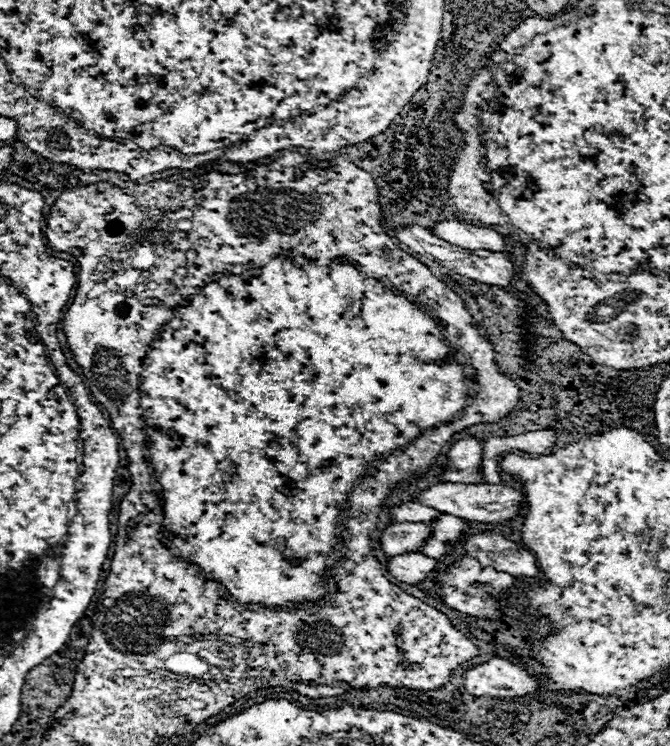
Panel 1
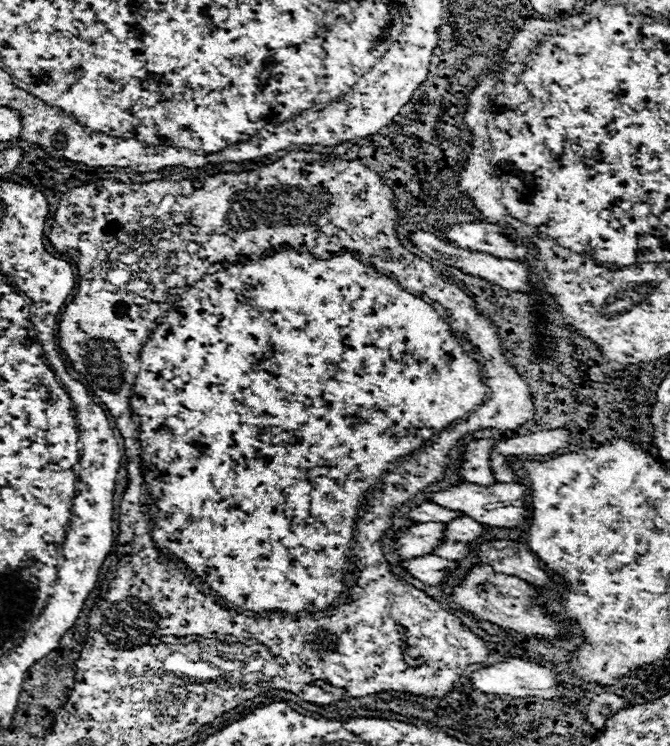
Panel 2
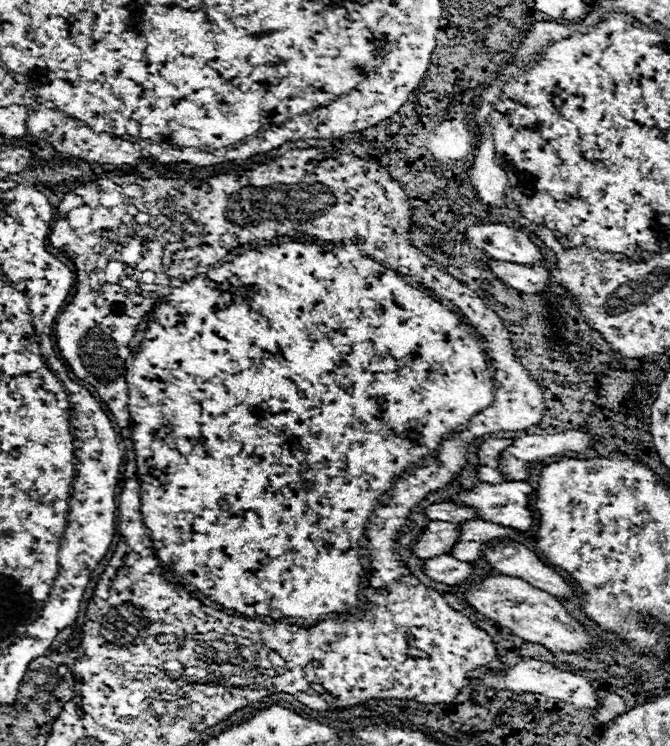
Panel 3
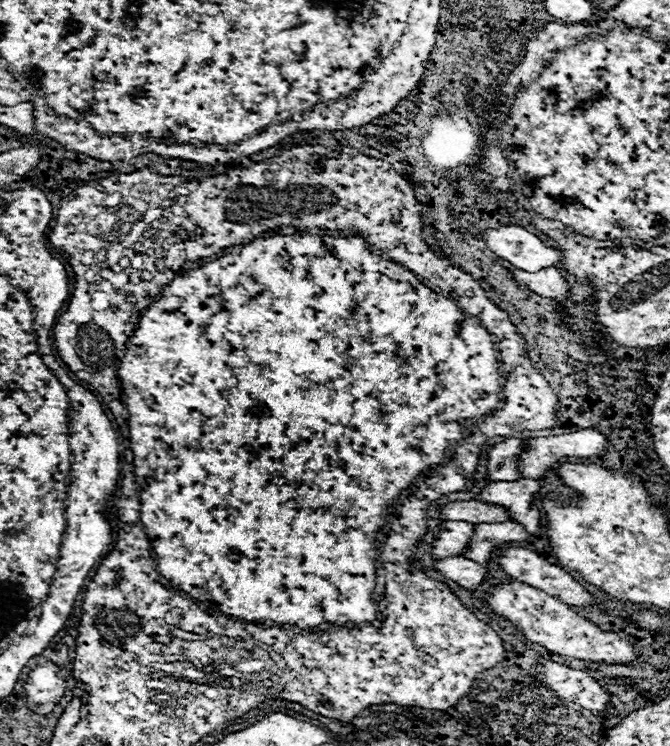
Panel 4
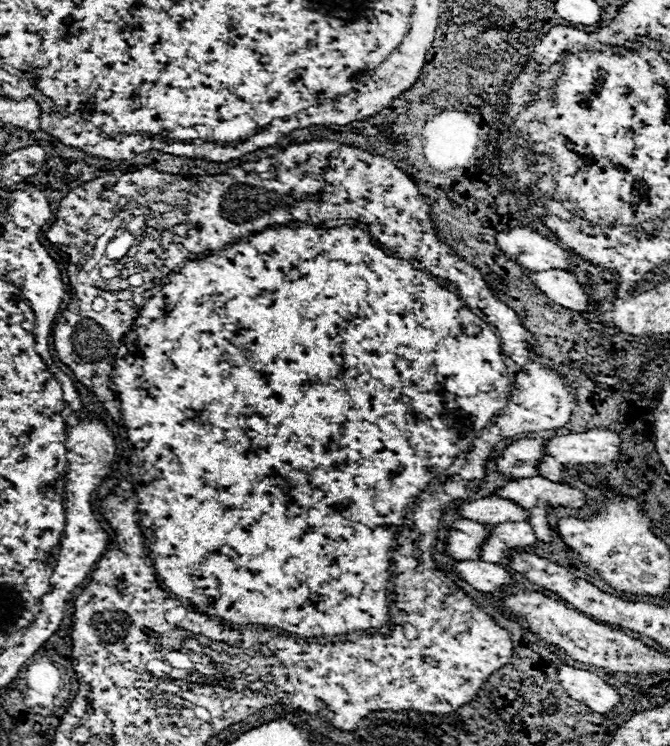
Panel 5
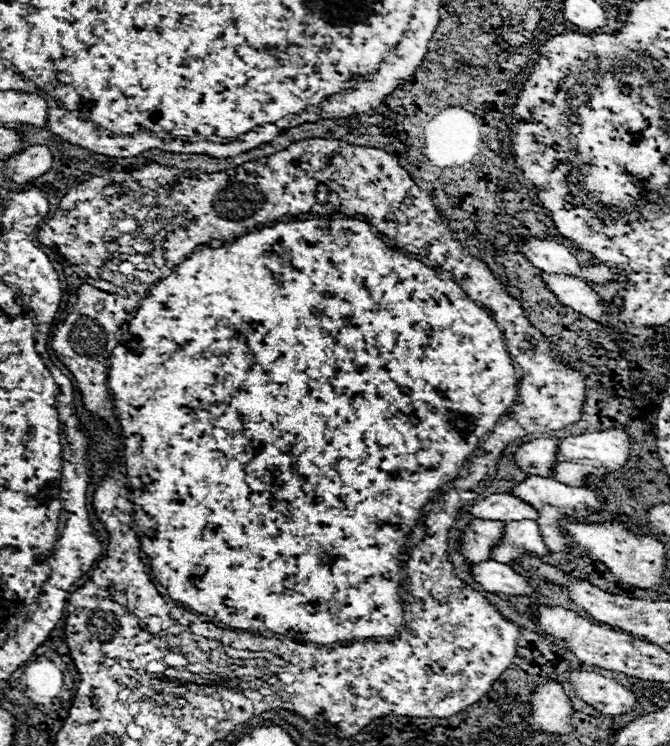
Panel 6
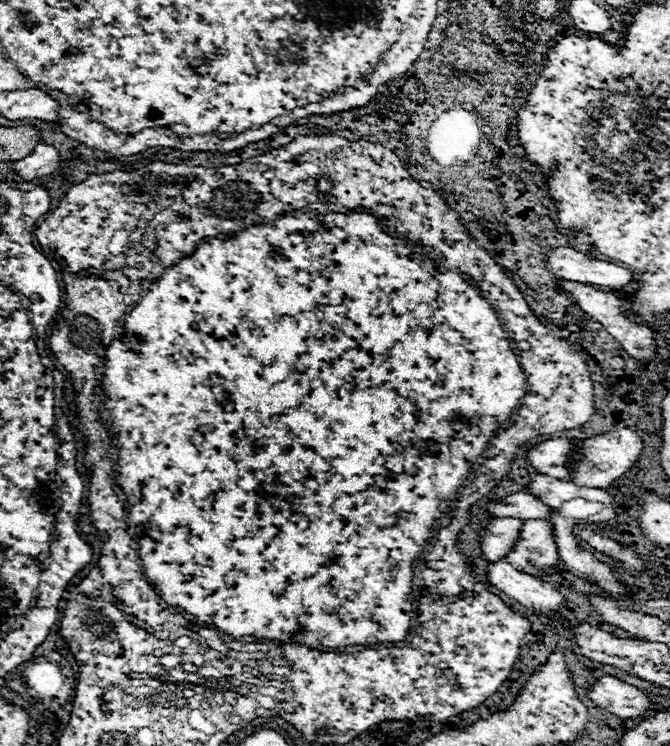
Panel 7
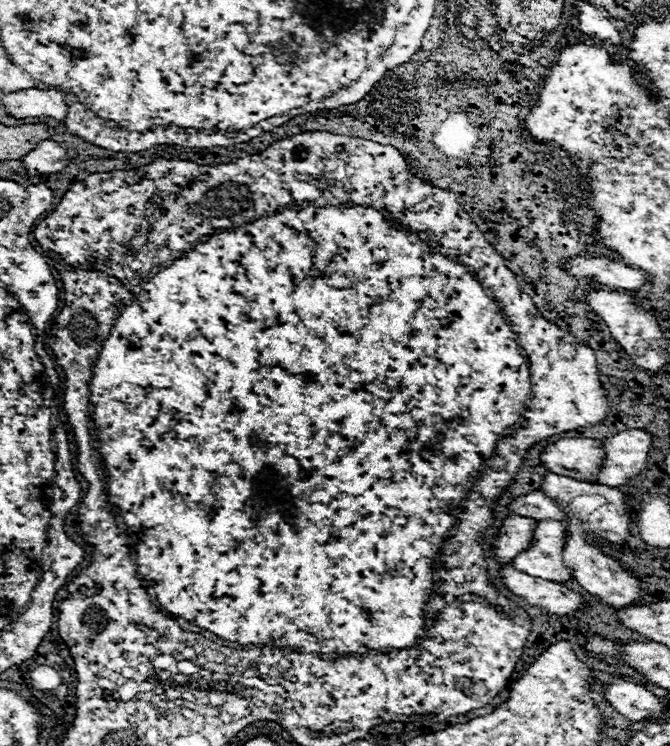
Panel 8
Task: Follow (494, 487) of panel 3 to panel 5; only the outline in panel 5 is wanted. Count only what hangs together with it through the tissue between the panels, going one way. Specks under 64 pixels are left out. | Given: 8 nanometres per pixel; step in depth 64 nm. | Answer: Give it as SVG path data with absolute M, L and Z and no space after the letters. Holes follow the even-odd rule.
M532 476L532 478L520 478L520 480L512 480L508 482L506 486L494 490L494 496L500 496L504 500L510 500L514 504L518 504L520 508L524 508L530 516L528 516L528 522L532 524L534 528L534 534L538 540L542 542L552 542L556 538L554 530L550 528L550 524L546 522L546 506L586 506L588 503L588 497L584 492L580 490L574 490L570 486L564 486L564 484L556 484L556 482L550 482L546 478L540 478L540 476Z

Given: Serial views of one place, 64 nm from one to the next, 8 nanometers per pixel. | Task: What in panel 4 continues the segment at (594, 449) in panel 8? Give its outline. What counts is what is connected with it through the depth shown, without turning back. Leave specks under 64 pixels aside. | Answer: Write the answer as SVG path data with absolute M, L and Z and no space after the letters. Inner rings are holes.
M508 438L488 446L486 478L492 482L504 482L504 480L512 482L520 478L516 472L516 458L520 454L520 448L522 448L520 438Z

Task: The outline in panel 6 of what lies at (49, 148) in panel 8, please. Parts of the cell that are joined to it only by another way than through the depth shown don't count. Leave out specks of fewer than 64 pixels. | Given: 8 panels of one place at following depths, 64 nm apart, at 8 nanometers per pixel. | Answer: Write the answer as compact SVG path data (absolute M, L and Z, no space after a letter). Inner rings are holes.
M28 146L18 152L18 156L10 156L4 162L4 176L12 184L26 184L32 178L48 172L52 166L52 154L46 146Z

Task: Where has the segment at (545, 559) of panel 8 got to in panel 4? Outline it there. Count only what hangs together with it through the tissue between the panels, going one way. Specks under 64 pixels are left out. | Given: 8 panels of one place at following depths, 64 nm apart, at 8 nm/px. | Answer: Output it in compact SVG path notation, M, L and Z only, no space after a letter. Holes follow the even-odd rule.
M480 522L480 524L474 524L474 534L470 538L470 546L462 556L468 560L486 564L498 546L502 546L506 542L522 542L522 540L530 540L530 534L526 530L522 530L520 524Z

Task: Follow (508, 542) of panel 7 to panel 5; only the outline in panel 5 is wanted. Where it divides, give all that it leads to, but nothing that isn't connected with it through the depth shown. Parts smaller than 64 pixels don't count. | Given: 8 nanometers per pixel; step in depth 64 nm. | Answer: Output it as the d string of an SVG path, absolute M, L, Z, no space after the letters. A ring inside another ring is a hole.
M456 520L450 526L448 540L446 540L446 556L456 560L476 560L478 558L478 544L486 538L486 524L472 522L472 520Z

